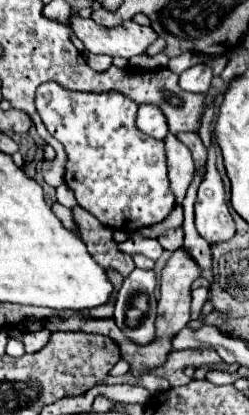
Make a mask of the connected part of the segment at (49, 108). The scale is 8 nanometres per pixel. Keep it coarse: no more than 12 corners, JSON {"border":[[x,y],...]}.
{"border":[[119,91],[35,103],[67,187],[105,227],[173,211],[163,141]]}

